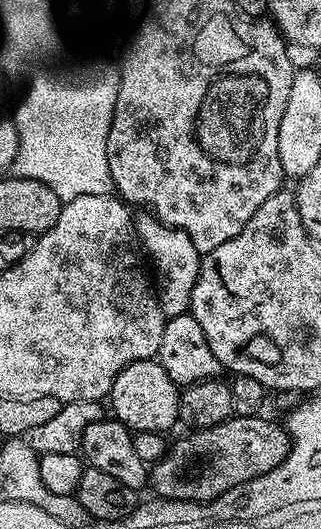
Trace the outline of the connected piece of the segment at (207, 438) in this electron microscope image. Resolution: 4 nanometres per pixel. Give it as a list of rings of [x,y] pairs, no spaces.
[[[265,416],[227,418],[222,424],[201,426],[169,445],[150,470],[150,490],[157,498],[183,502],[213,502],[243,482],[270,472],[288,454],[287,429]]]

